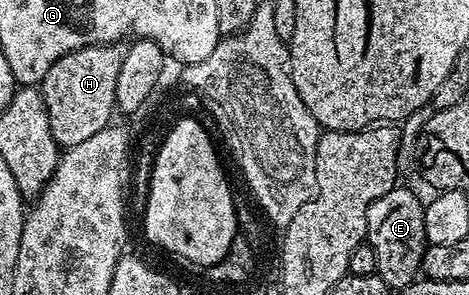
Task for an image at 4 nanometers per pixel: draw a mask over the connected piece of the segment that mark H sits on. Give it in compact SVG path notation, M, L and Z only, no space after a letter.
M120 43L92 44L63 54L63 58L56 60L51 70L47 70L47 74L41 79L39 91L45 103L49 129L62 149L79 146L79 142L87 142L87 138L99 134L99 130L110 127L112 120L109 119L115 116L115 81L119 78L124 57L125 48Z

